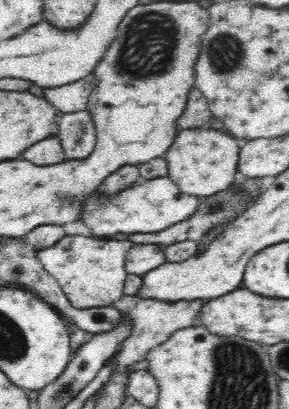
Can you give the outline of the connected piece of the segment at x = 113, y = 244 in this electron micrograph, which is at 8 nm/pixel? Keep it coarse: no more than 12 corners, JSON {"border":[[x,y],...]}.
{"border":[[65,235],[35,257],[72,306],[124,295],[129,240]]}

